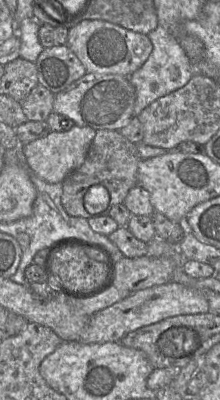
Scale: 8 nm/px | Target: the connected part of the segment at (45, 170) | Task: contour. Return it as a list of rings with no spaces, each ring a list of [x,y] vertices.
[[[75,124],[68,131],[50,131],[45,137],[23,145],[23,153],[28,166],[40,179],[50,184],[62,183],[83,164],[95,134],[93,128]]]

